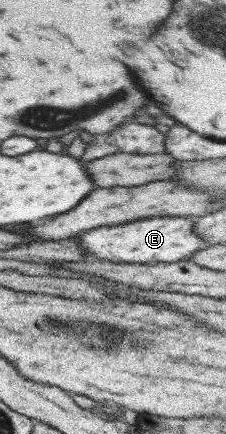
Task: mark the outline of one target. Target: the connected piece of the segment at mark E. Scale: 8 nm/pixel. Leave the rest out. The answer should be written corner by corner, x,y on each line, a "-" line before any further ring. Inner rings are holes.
164,215
164,218
144,218
118,226
100,226
82,234
86,256
114,263
176,262
188,259
194,252
208,247
208,243
192,231
193,218

